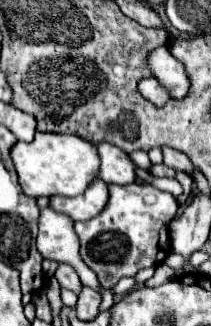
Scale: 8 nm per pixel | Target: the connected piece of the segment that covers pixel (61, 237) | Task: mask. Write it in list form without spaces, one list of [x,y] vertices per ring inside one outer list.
[[[44,208],[38,218],[40,232],[36,238],[36,246],[44,258],[56,260],[56,262],[68,262],[76,268],[80,276],[84,276],[88,268],[78,254],[80,244],[72,224],[74,222],[68,216],[58,214],[52,208]]]

